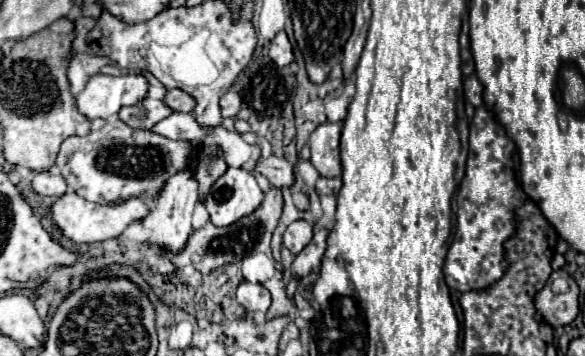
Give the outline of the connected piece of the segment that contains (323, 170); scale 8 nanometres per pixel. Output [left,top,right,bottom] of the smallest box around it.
[310,123,342,177]

